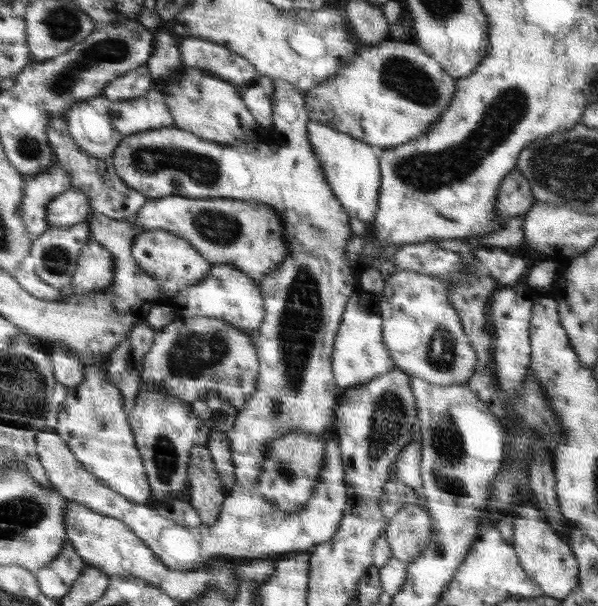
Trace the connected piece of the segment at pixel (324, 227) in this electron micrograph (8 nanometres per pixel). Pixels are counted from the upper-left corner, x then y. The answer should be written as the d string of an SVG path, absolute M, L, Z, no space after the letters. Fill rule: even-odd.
M275 80L273 111L274 137L277 139L273 147L268 147L267 137L257 143L243 141L238 145L221 145L173 125L128 136L110 158L122 181L148 199L180 196L190 199L255 200L274 207L285 224L285 240L291 253L279 265L277 272L259 280L259 288L266 300L266 315L253 338L259 358L257 388L243 409L238 411L233 428L226 432L231 444L236 483L245 489L254 489L258 485L269 443L291 431L315 436L331 431L331 425L336 421L333 409L337 407L340 388L335 385L334 371L331 371L333 339L342 325L347 301L350 301L347 297L353 296L357 285L357 277L353 277L345 253L345 245L353 237L349 214L336 198L327 174L309 142L307 123L310 123L310 119L299 89L287 81Z

